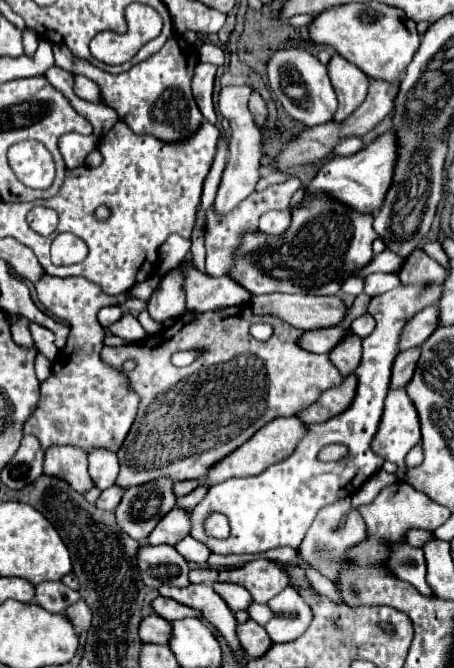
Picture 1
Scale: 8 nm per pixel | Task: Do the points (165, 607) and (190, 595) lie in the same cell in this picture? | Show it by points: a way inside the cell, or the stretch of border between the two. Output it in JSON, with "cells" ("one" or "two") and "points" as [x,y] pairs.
{"cells":"two","points":[[160,595],[172,598],[185,606],[200,610],[202,612],[202,619]]}

